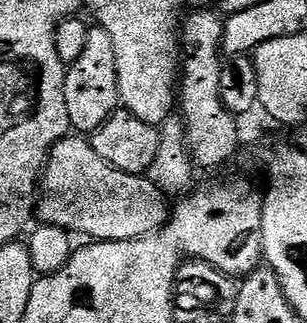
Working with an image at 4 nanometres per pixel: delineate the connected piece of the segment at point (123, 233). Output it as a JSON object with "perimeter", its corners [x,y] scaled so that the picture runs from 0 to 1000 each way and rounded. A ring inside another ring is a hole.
{"perimeter":[[[218,415],[163,461],[156,517],[143,533],[143,591],[117,632],[117,669],[140,697],[212,706],[231,724],[270,718],[296,746],[440,743],[515,718],[547,678],[547,610],[476,545],[433,545],[368,520],[290,440],[254,415]]]}

